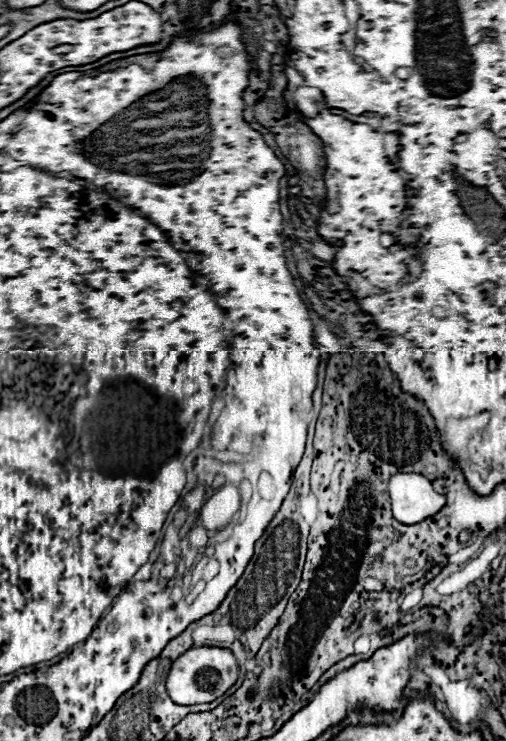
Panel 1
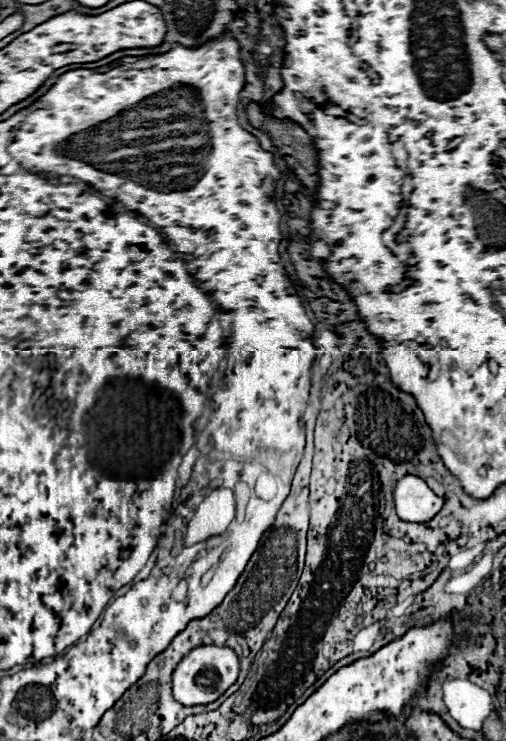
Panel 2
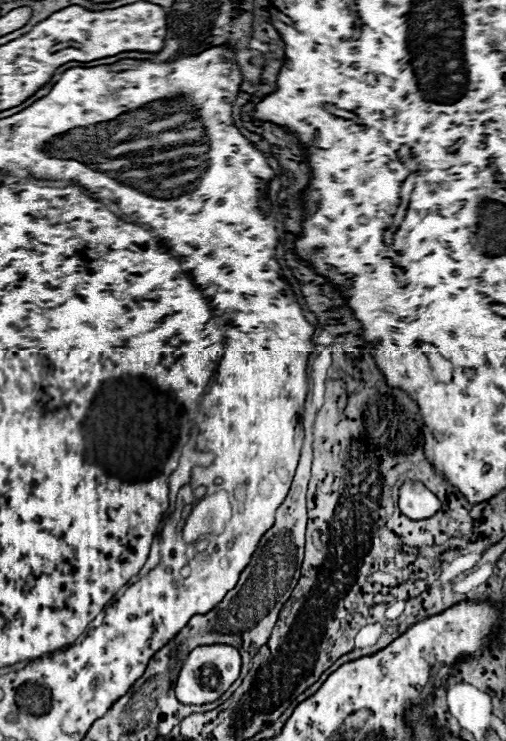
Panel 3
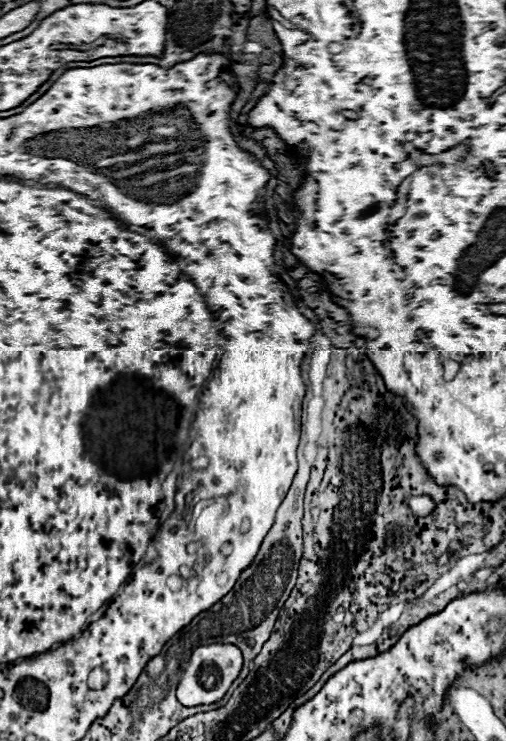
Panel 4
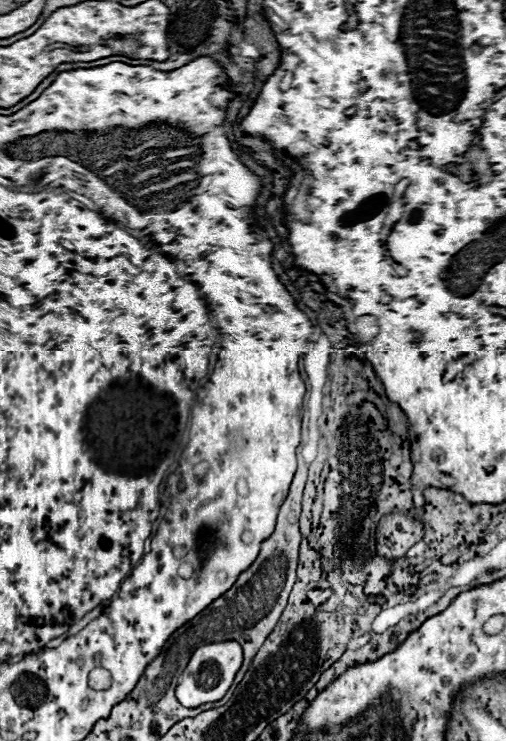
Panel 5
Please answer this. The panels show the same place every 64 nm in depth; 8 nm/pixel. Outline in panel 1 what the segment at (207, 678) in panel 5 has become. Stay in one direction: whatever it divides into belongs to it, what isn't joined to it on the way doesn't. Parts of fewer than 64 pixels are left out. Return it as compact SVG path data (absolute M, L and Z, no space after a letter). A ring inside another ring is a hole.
M202 646L202 648L190 648L188 652L184 652L184 656L176 660L176 664L172 664L168 672L166 688L176 704L192 706L220 698L236 680L238 680L238 662L234 654L228 648Z

